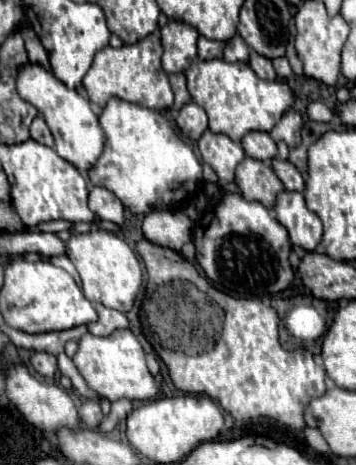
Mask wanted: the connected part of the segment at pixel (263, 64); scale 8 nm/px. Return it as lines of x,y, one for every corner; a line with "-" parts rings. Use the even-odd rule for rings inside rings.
251,51
251,57
249,57
249,65
251,69
255,71
255,75
259,75
259,79
267,79
267,81
275,81
275,69
271,65
271,59

